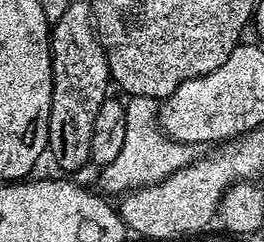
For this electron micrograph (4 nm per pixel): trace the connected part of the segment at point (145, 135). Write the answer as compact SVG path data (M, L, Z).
M130 97L125 104L125 139L120 155L112 164L100 169L101 186L106 195L121 196L130 190L151 186L167 179L173 172L188 166L195 159L192 143L173 141L163 133L158 125L160 107L158 101L151 97Z

